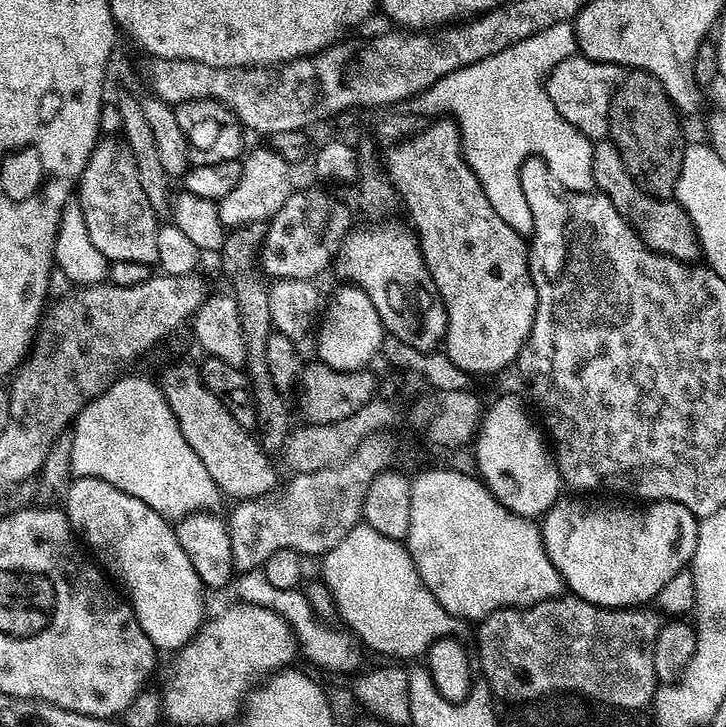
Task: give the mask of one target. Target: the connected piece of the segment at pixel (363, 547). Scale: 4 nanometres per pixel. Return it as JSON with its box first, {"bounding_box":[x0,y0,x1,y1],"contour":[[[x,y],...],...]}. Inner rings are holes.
{"bounding_box":[306,523,462,662],"contour":[[[368,523],[356,524],[334,550],[322,557],[322,564],[325,585],[312,584],[306,588],[310,606],[317,616],[328,618],[333,600],[337,614],[348,623],[347,631],[365,649],[393,656],[391,659],[396,662],[407,662],[415,656],[423,657],[440,639],[455,637],[462,627],[461,621],[430,594],[407,547],[399,540],[386,538]]]}

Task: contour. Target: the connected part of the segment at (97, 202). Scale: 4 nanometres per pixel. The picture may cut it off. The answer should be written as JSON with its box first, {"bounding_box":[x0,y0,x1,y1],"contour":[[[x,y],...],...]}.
{"bounding_box":[78,138,158,266],"contour":[[[101,138],[97,140],[94,150],[88,159],[88,165],[84,168],[84,173],[80,175],[80,183],[78,185],[78,203],[82,206],[82,215],[86,218],[86,230],[90,230],[90,238],[94,241],[94,246],[98,246],[98,250],[102,250],[102,254],[107,260],[121,260],[122,262],[142,262],[143,264],[152,266],[158,261],[158,213],[153,210],[148,201],[148,196],[142,194],[142,182],[138,182],[138,166],[134,154],[128,145],[120,138]]]}

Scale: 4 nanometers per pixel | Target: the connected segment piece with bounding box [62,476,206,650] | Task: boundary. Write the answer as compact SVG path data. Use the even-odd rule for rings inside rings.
M76 476L62 499L62 507L68 516L73 533L79 534L82 540L84 535L83 543L86 548L88 543L87 551L94 557L95 563L113 581L121 580L124 583L123 591L126 593L126 599L152 645L157 650L183 648L196 635L206 619L204 613L206 589L198 578L194 566L190 566L190 558L186 558L186 550L178 546L175 527L154 510L150 510L146 502L118 490L118 486L110 486L110 482L102 478Z

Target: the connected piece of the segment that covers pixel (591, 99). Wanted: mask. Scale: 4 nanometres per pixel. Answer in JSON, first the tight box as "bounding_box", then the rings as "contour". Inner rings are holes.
{"bounding_box":[544,54,621,142],"contour":[[[577,54],[552,68],[544,81],[544,88],[550,94],[550,102],[554,102],[558,114],[562,114],[566,122],[573,124],[589,140],[599,142],[607,137],[610,102],[621,79],[619,64],[594,62]]]}

